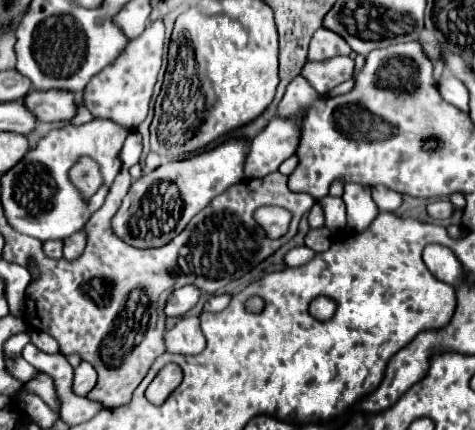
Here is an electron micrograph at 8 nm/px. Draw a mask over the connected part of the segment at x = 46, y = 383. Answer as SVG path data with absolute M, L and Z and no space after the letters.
M36 373L32 383L24 383L24 389L26 391L32 391L36 395L40 395L54 411L60 409L60 403L58 403L58 397L56 397L56 389L54 389L54 383L52 379L46 375L46 373Z

